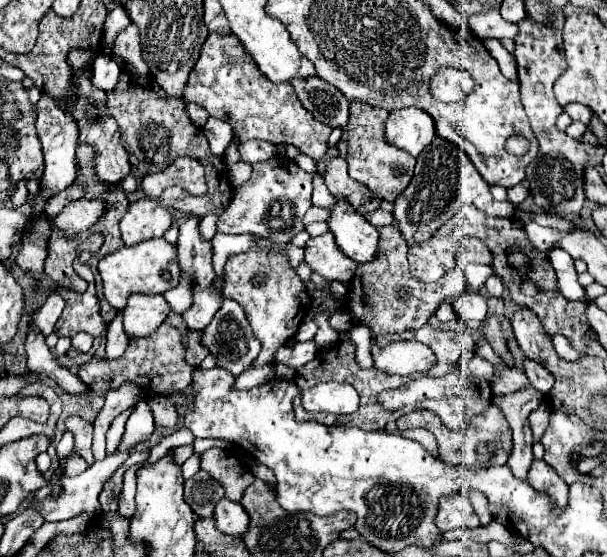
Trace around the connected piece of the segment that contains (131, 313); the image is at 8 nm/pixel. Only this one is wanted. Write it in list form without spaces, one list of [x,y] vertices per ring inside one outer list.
[[[132,294],[124,312],[124,330],[130,338],[152,334],[170,314],[170,306],[162,294]]]

